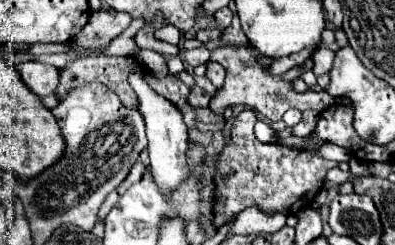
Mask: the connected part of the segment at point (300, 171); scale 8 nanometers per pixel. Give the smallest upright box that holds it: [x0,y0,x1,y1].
[213,110,337,228]

